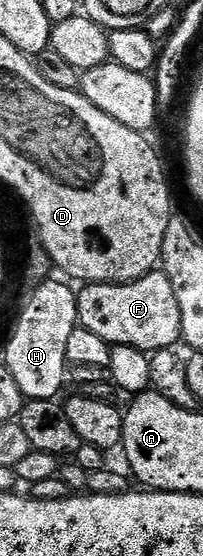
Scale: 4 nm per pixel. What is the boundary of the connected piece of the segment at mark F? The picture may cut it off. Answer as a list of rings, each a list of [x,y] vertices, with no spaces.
[[[151,271],[143,278],[126,284],[85,284],[82,289],[77,292],[77,319],[80,327],[91,330],[91,334],[99,334],[103,342],[111,346],[131,346],[152,354],[161,348],[173,348],[181,340],[179,304],[175,302],[175,292],[171,290],[171,282],[164,271]]]

